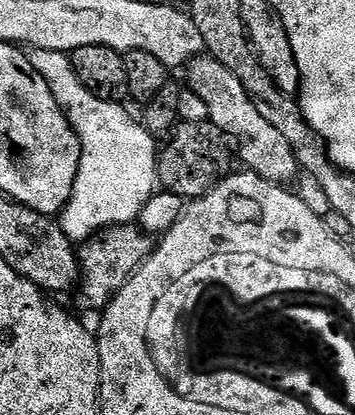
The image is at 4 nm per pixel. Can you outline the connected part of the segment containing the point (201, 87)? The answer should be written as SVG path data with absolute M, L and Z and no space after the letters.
M201 55L187 66L188 85L187 88L198 95L198 99L206 102L206 107L210 107L210 119L226 135L230 135L233 142L238 146L238 157L241 162L245 161L247 168L251 172L258 174L262 179L273 181L276 185L287 186L288 181L292 181L298 174L296 164L296 153L286 143L286 138L282 136L282 131L274 127L263 117L258 107L250 99L246 87L238 83L238 78L222 63L218 63L211 55Z

